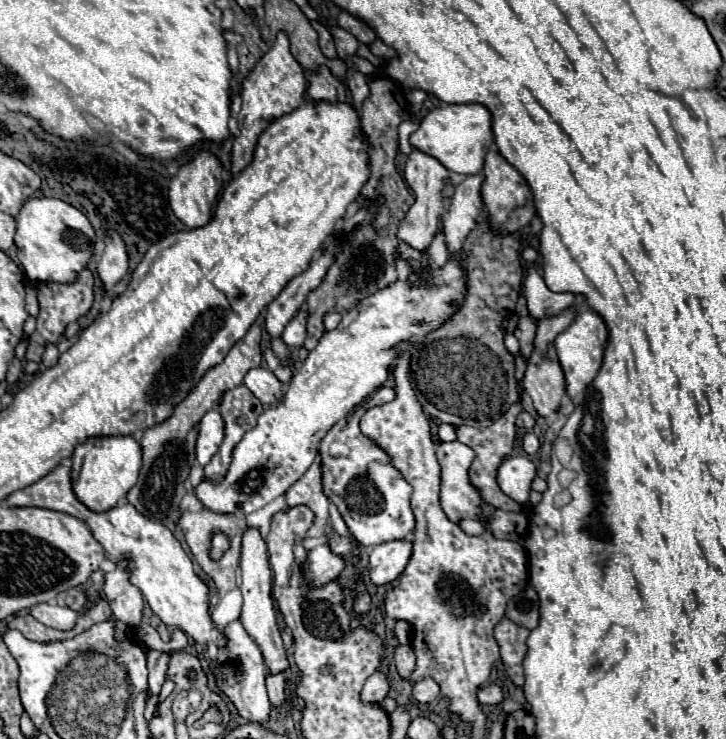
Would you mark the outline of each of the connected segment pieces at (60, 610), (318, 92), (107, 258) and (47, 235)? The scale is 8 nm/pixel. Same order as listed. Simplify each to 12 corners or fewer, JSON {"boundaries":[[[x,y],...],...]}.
{"boundaries":[[[38,603],[30,615],[54,629],[72,629],[76,611]],[[328,67],[308,75],[312,103],[346,103],[344,85]],[[106,231],[98,275],[104,291],[128,271],[128,253],[122,237]],[[66,201],[20,209],[18,259],[32,283],[76,279],[94,229]]]}

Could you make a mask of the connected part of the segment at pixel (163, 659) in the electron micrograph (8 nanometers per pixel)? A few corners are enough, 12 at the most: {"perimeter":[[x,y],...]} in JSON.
{"perimeter":[[148,651],[150,695],[164,685],[170,653]]}

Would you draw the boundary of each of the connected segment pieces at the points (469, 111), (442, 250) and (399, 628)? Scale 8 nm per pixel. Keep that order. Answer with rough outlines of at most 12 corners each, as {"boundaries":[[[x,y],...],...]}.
{"boundaries":[[[442,102],[410,145],[448,171],[478,175],[493,139],[478,103]],[[442,233],[434,237],[428,255],[438,267],[446,265],[448,251]],[[396,621],[400,645],[410,645],[410,623]]]}

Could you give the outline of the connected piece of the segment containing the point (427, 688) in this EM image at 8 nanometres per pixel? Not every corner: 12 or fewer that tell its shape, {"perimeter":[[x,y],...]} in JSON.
{"perimeter":[[432,677],[414,683],[414,699],[432,703],[440,693]]}

